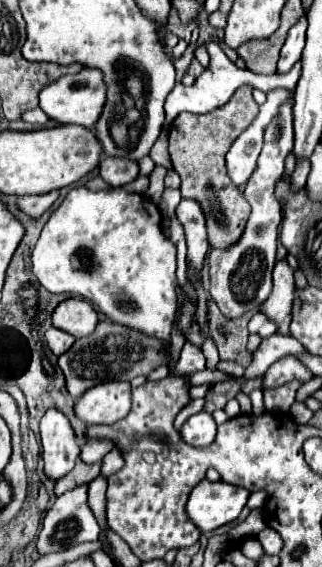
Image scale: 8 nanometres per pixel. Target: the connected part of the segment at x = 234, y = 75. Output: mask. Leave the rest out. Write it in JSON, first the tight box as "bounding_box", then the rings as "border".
{"bounding_box":[165,43,301,127],"border":[[[205,43],[207,51],[209,51],[209,67],[205,67],[205,71],[195,79],[195,83],[191,87],[185,87],[181,83],[177,83],[173,87],[173,91],[167,95],[167,101],[165,101],[165,127],[169,127],[173,123],[173,119],[183,113],[183,111],[189,111],[189,113],[207,113],[211,109],[217,109],[221,105],[227,103],[227,99],[231,99],[231,95],[235,93],[235,89],[243,87],[243,85],[249,85],[253,89],[261,89],[261,91],[271,91],[271,89],[279,89],[279,87],[287,87],[287,89],[293,89],[295,83],[299,81],[299,75],[301,75],[301,61],[299,60],[293,69],[287,73],[287,75],[259,75],[259,73],[253,73],[249,69],[239,69],[233,61],[227,59],[227,55],[223,53],[223,49],[217,45],[217,43]]]}

